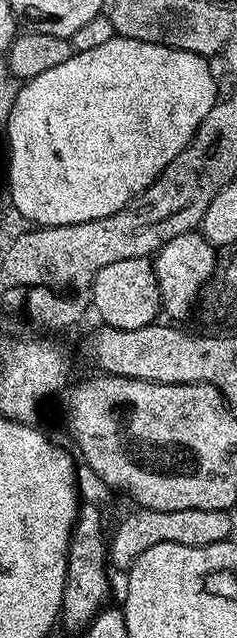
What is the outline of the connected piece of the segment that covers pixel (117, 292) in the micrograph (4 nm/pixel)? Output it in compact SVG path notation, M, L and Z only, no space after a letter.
M147 257L124 258L104 266L94 279L90 291L93 311L103 325L120 330L140 330L140 326L148 326L159 319L162 312L160 286L156 282L156 270Z

